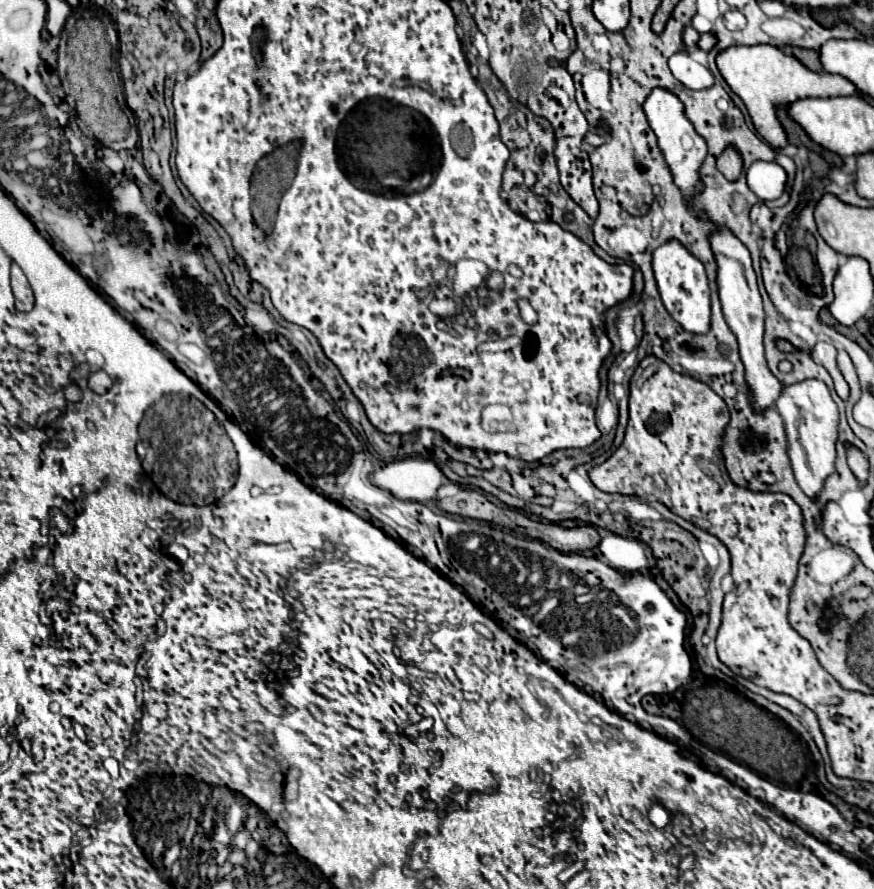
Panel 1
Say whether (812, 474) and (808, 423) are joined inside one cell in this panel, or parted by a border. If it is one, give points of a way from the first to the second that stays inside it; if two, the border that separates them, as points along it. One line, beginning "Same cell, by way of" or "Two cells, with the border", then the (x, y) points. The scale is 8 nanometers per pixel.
Same cell, by way of (810, 448)

